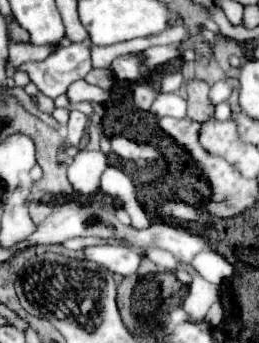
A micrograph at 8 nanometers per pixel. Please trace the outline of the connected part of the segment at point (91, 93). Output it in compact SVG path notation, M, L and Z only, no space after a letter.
M75 81L67 89L67 99L69 99L69 103L81 103L81 101L105 103L109 99L109 93L105 93L103 89L99 89L95 85L89 85L85 81Z

